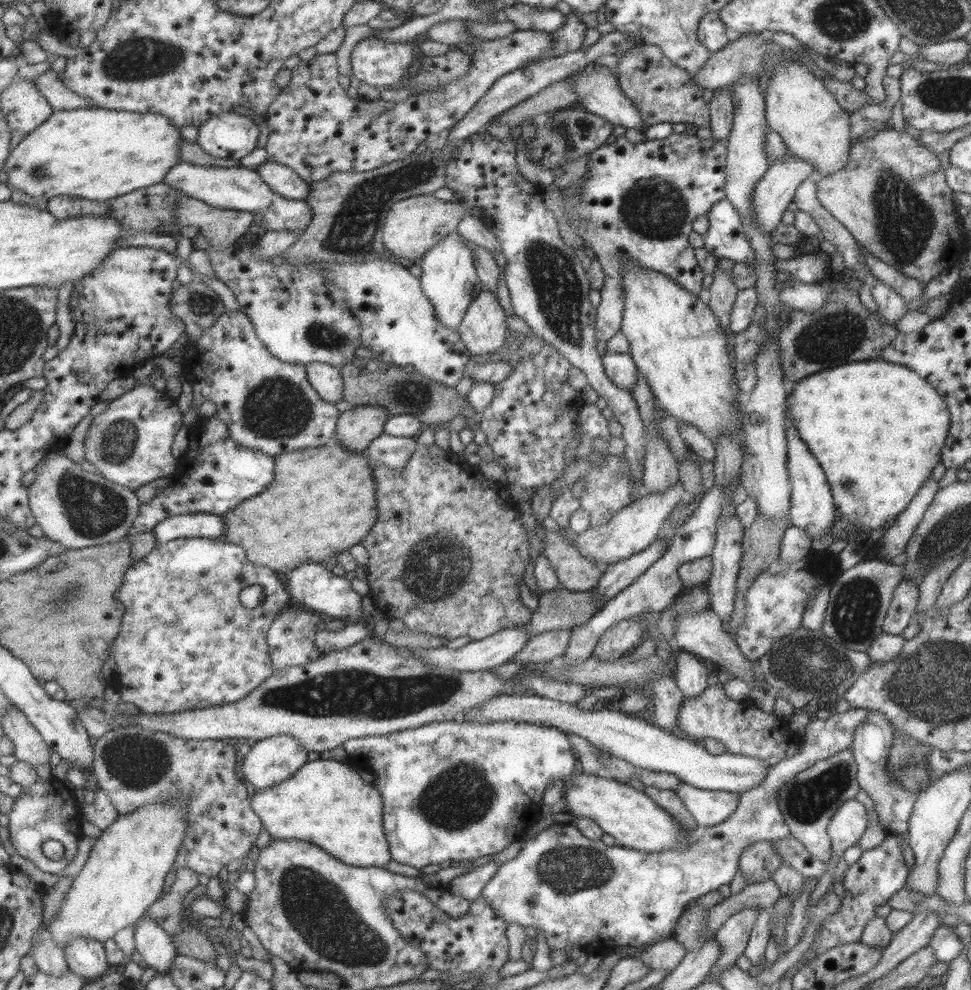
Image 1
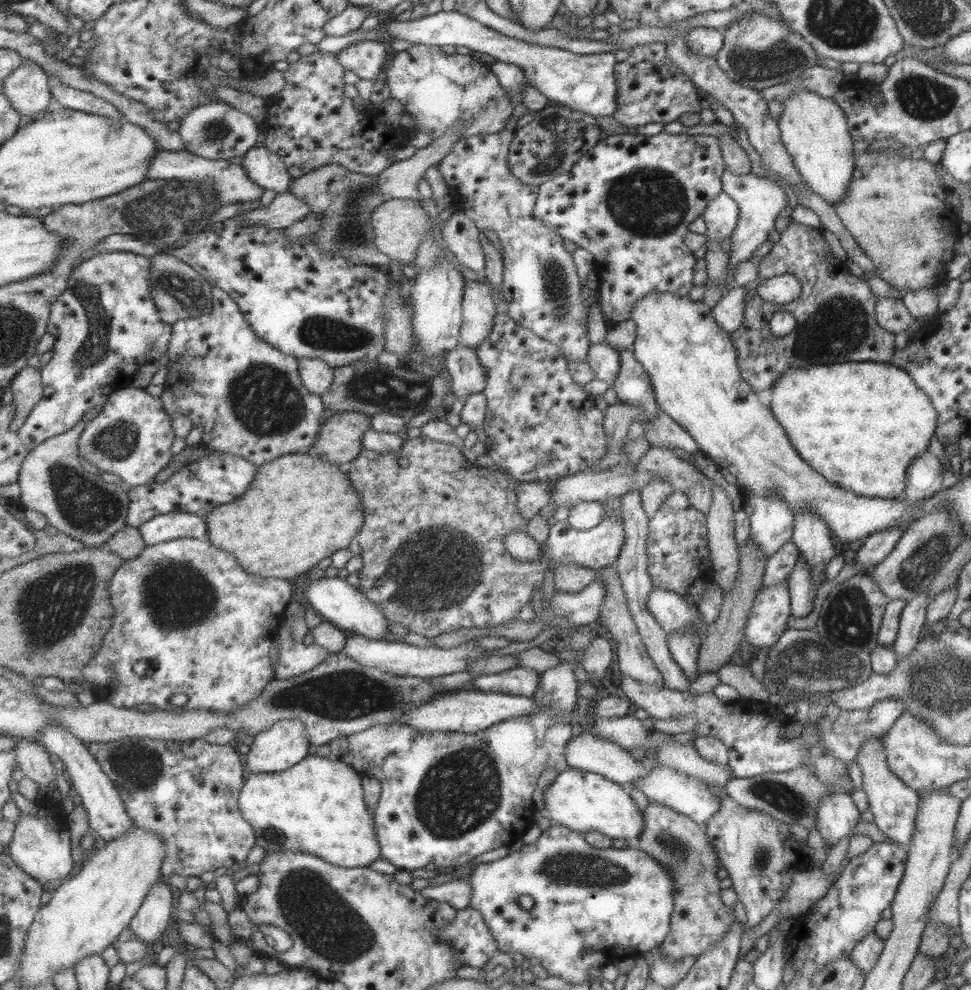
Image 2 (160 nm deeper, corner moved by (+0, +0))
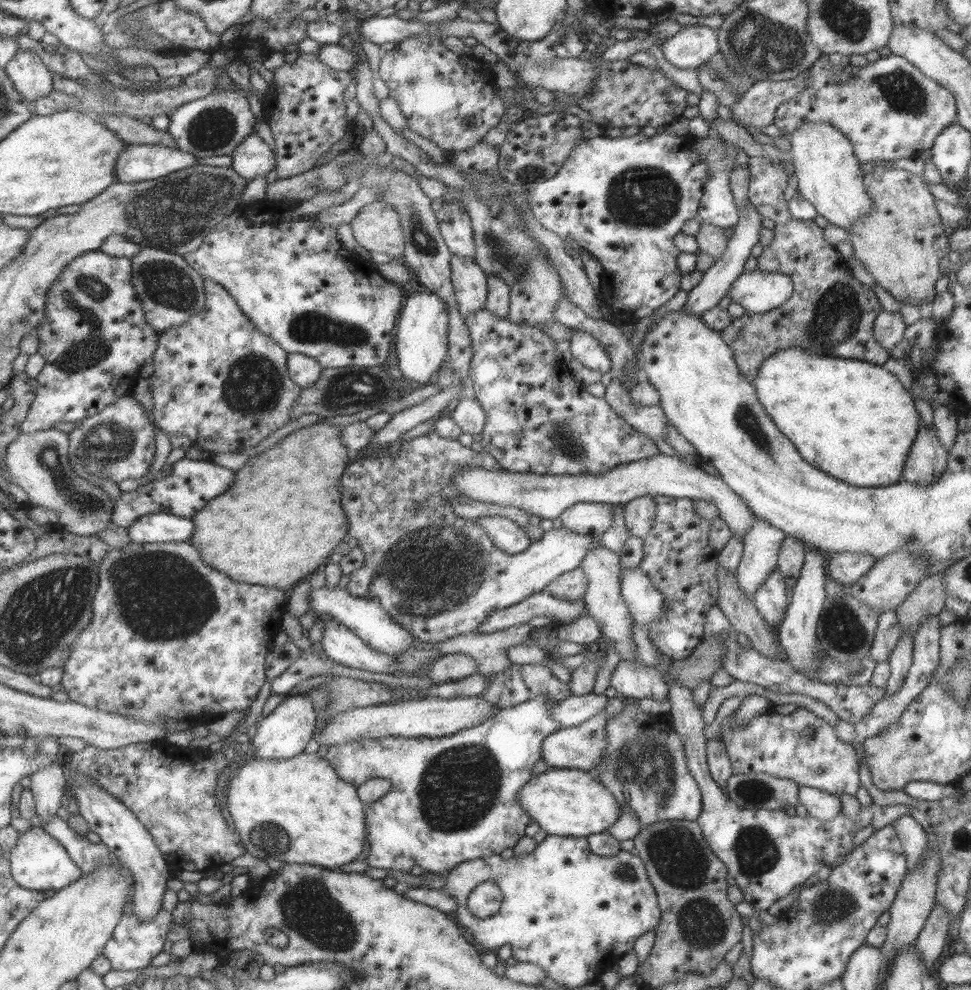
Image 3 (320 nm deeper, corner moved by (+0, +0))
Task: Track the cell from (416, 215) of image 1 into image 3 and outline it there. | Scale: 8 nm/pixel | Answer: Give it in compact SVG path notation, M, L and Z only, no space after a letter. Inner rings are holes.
M378 201L365 204L348 225L356 244L361 248L400 260L405 241L399 227L399 217L391 205Z

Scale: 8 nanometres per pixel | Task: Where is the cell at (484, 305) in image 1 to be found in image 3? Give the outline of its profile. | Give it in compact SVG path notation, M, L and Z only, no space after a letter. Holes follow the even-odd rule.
M452 254L449 262L457 310L464 320L465 315L485 306L486 276L470 258Z

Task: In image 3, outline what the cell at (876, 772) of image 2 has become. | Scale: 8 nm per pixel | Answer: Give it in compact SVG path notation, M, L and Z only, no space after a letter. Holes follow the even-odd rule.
M901 815L891 824L900 840L905 855L906 873L920 864L922 856L928 850L928 838L920 824L917 824L911 815Z

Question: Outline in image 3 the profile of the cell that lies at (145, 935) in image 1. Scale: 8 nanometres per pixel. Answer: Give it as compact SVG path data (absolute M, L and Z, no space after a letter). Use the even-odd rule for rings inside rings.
M89 777L72 779L73 798L78 804L79 815L87 823L88 830L98 834L100 841L115 855L118 864L122 864L132 876L132 911L141 922L153 920L154 914L161 909L161 898L165 890L165 881L171 875L171 868L163 858L162 852L155 846L152 836L136 819L136 816L109 793L99 789Z

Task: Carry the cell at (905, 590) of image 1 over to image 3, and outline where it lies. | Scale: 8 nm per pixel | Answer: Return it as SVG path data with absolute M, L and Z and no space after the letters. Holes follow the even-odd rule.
M886 610L878 616L875 636L868 656L876 662L886 662L893 651L901 632L894 610Z

